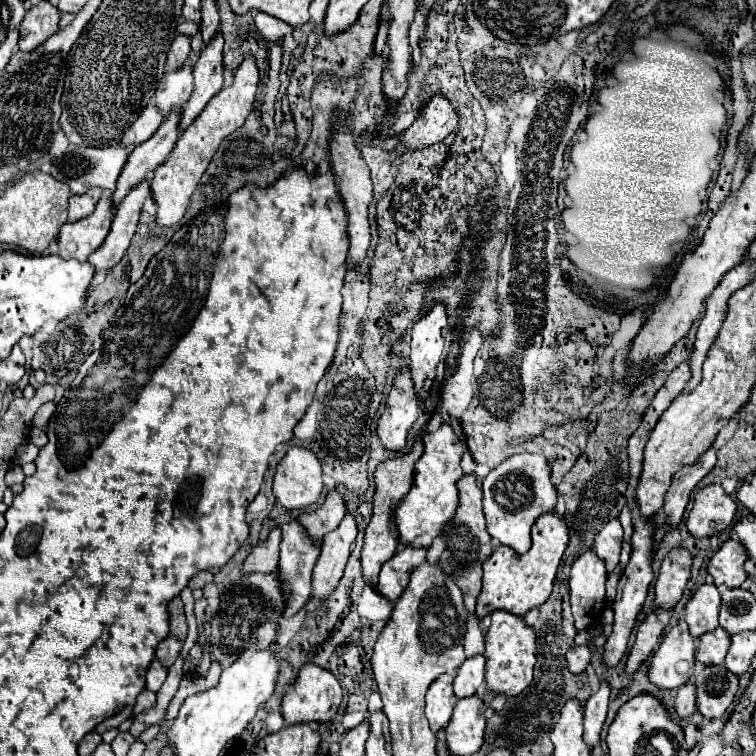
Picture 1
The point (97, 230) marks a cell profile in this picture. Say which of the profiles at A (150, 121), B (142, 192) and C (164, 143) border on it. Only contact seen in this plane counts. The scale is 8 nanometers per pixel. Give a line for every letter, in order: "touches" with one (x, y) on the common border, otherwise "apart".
A: apart
B: touches (104, 237)
C: touches (112, 200)

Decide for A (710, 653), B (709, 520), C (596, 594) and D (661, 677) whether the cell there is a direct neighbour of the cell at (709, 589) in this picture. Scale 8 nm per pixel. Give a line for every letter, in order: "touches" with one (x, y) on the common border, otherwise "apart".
A: touches (708, 631)
B: apart
C: apart
D: touches (688, 630)

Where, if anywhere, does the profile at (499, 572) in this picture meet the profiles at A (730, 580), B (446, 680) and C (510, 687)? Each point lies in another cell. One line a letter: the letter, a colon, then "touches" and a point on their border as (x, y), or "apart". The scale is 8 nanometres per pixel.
A: apart
B: apart
C: touches (507, 611)

